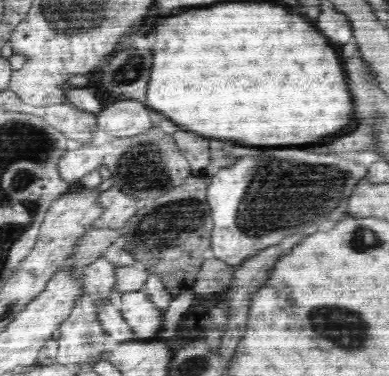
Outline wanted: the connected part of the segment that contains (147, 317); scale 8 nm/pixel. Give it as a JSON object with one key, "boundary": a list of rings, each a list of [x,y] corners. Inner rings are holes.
{"boundary":[[[143,289],[122,294],[120,313],[134,332],[134,340],[152,340],[161,330],[165,310],[154,307]]]}

